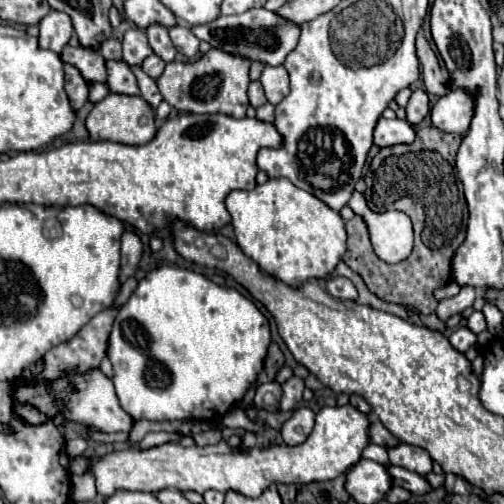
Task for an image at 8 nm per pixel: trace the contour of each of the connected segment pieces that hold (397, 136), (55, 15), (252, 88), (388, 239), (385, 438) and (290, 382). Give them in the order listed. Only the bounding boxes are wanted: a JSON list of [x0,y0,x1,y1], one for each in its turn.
[[375,117,415,147],[39,11,73,53],[247,81,267,107],[349,191,413,263],[369,421,399,447],[279,377,303,411]]

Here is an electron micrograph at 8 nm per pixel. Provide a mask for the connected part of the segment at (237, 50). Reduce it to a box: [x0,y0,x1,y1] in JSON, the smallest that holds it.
[191,9,299,65]

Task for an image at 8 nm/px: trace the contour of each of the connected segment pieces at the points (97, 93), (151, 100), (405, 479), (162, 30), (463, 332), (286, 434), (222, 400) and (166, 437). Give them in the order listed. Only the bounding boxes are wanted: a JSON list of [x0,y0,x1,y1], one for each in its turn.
[[89,83,110,101],[131,67,163,109],[385,463,431,495],[145,23,177,63],[449,327,477,353],[281,407,315,445],[107,265,271,421],[139,433,179,451]]

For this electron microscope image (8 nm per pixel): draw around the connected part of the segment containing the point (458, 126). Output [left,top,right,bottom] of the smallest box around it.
[431,89,473,133]

